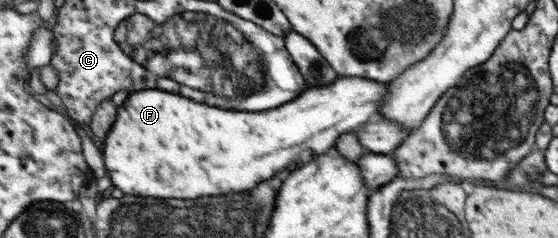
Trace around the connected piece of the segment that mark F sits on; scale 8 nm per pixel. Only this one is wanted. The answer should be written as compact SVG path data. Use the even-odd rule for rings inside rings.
M339 78L324 87L306 88L297 98L259 112L219 110L163 90L141 90L129 94L117 108L117 118L102 141L100 153L109 180L123 194L191 200L197 196L243 192L285 168L290 169L304 150L312 152L313 157L327 153L342 134L375 119L388 88L388 83L375 80Z

